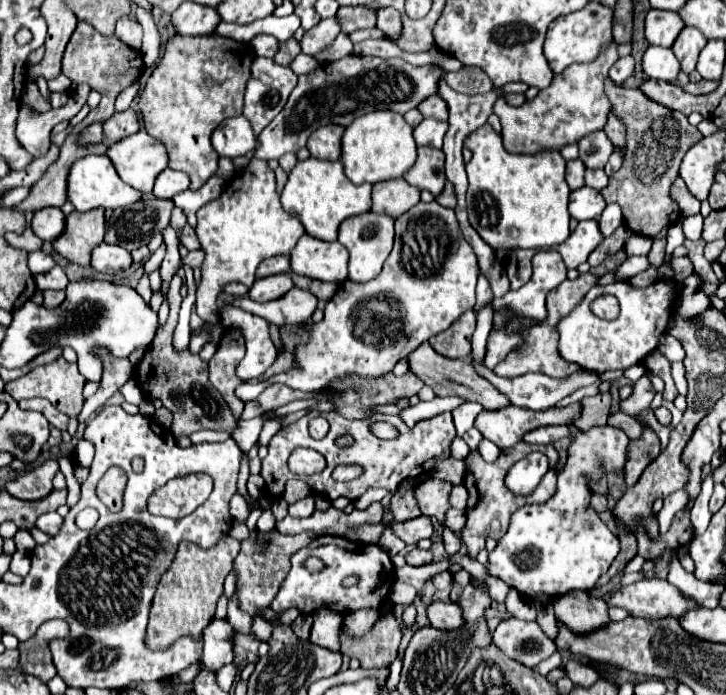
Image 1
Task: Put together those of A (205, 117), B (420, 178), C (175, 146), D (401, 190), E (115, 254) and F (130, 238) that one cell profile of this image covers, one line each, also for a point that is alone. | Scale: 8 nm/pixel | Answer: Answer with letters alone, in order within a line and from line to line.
A C
B
D
E
F

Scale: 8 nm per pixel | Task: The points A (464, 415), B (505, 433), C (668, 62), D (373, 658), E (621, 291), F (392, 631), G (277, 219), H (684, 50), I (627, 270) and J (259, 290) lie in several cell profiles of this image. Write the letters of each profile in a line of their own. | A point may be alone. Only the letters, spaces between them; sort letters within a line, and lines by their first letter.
A
B
C
D F
E
G
H
I
J

